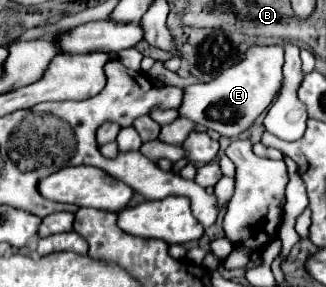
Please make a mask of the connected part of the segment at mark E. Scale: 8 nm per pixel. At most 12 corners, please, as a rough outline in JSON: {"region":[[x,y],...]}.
{"region":[[247,48],[181,116],[239,136],[277,98],[283,48]]}

